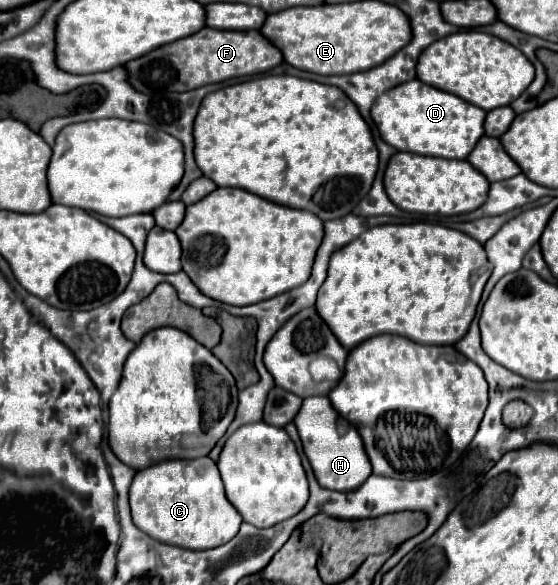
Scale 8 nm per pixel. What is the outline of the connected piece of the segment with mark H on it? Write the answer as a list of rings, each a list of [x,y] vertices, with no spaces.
[[[329,397],[303,399],[303,407],[295,417],[295,425],[303,441],[303,451],[321,487],[333,491],[353,491],[361,487],[373,473],[367,453],[363,451],[363,441],[359,439],[359,433],[331,407]]]

